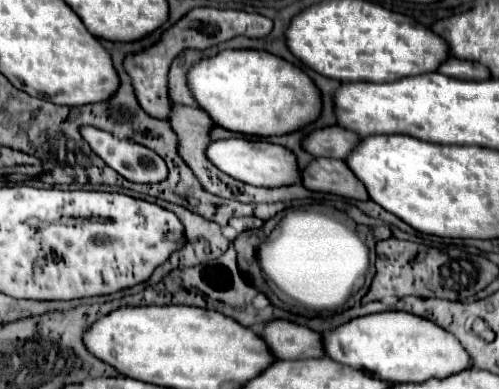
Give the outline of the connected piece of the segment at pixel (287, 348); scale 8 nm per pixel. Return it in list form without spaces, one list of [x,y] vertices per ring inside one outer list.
[[[269,321],[261,335],[279,359],[321,359],[325,355],[323,335],[291,321]]]

